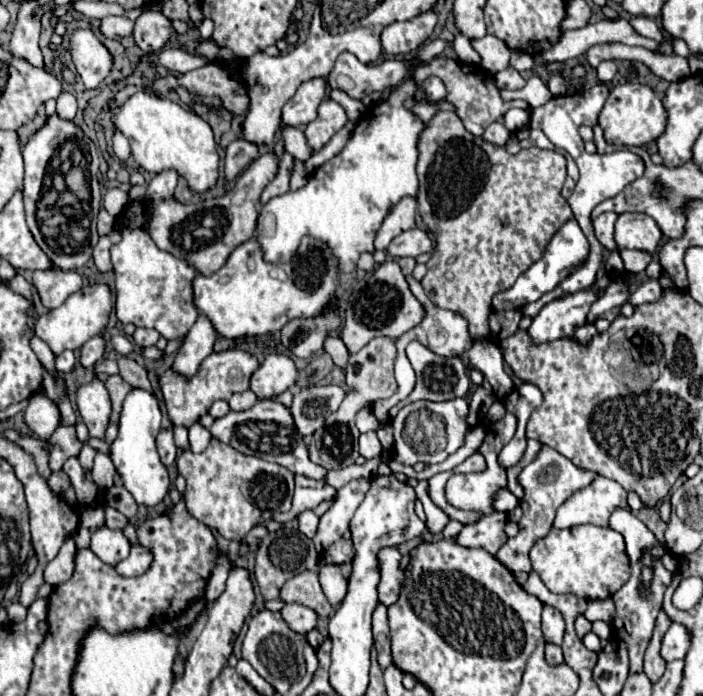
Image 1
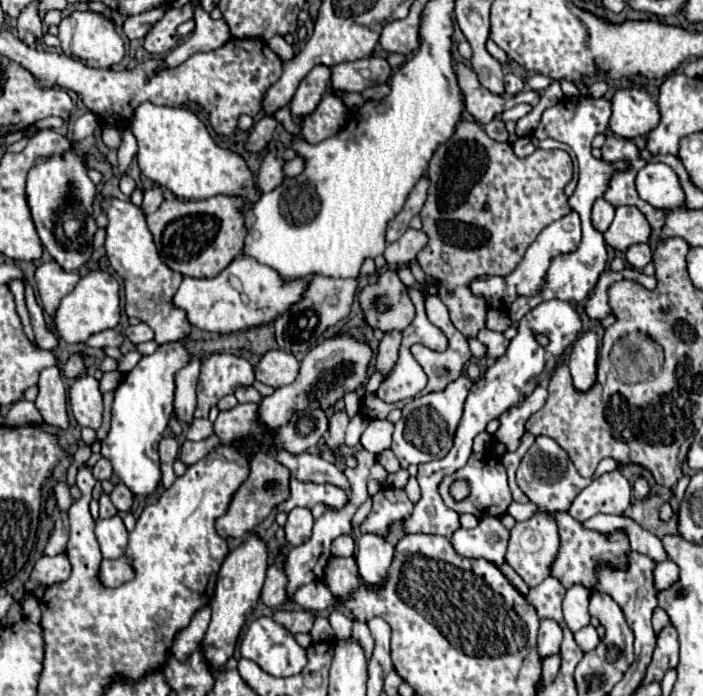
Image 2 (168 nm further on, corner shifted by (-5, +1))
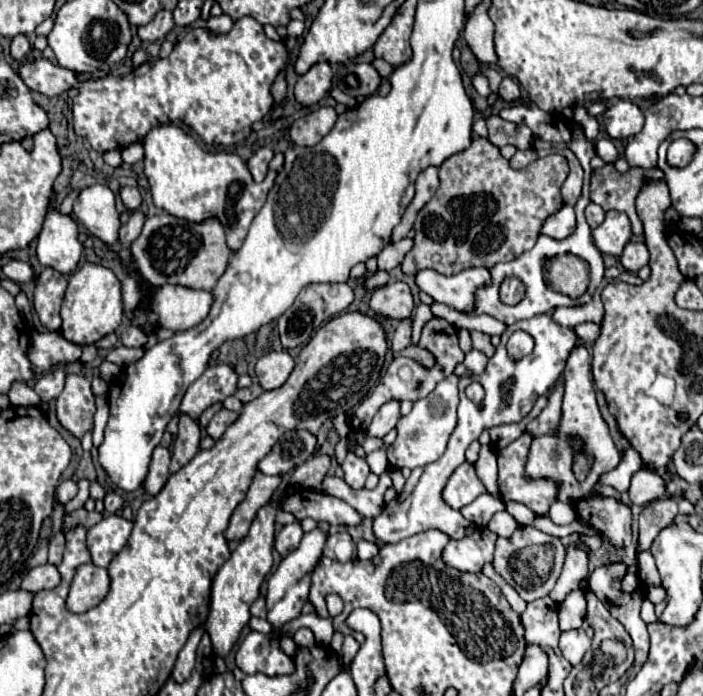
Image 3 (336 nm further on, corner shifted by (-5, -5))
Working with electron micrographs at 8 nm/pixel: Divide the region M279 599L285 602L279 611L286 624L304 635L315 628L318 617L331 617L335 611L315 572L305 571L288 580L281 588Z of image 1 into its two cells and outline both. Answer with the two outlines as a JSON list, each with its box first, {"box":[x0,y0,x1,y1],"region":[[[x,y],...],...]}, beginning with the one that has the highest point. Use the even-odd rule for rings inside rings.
[{"box":[279,571,335,617],"region":[[[305,571],[288,580],[281,588],[279,599],[285,603],[304,604],[312,608],[317,617],[331,617],[335,611],[335,607],[326,599],[315,572]]]},{"box":[280,603,317,633],"region":[[[285,603],[280,613],[284,621],[294,632],[303,633],[313,630],[317,624],[317,615],[312,608],[299,603]]]}]

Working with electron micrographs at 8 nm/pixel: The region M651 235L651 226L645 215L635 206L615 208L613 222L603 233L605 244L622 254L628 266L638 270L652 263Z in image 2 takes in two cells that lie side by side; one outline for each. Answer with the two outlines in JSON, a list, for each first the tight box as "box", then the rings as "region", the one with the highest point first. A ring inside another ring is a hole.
[{"box":[603,206,651,254],"region":[[[635,206],[615,208],[613,222],[603,233],[605,244],[610,245],[618,254],[622,254],[635,243],[651,241],[651,235],[651,226],[645,215],[642,215]]]},{"box":[622,243,652,270],"region":[[[635,243],[629,246],[625,252],[622,253],[626,264],[634,269],[642,270],[645,265],[652,263],[651,243]]]}]

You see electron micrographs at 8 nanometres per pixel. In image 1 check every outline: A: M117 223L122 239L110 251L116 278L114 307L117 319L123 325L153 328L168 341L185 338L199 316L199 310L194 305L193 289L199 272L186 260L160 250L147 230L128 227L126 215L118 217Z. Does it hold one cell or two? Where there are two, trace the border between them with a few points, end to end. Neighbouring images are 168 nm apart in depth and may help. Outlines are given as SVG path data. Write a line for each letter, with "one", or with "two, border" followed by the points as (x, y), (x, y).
A: one

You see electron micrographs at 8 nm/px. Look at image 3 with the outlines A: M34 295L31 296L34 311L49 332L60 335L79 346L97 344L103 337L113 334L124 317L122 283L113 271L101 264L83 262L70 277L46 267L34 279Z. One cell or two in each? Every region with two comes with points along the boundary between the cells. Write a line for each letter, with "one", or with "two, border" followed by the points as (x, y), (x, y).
A: two, border (69, 277), (59, 307), (60, 331)

